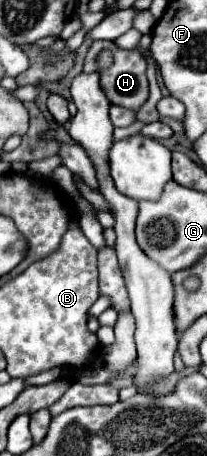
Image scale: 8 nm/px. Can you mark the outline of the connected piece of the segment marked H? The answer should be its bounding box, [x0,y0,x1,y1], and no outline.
[84,41,150,111]

